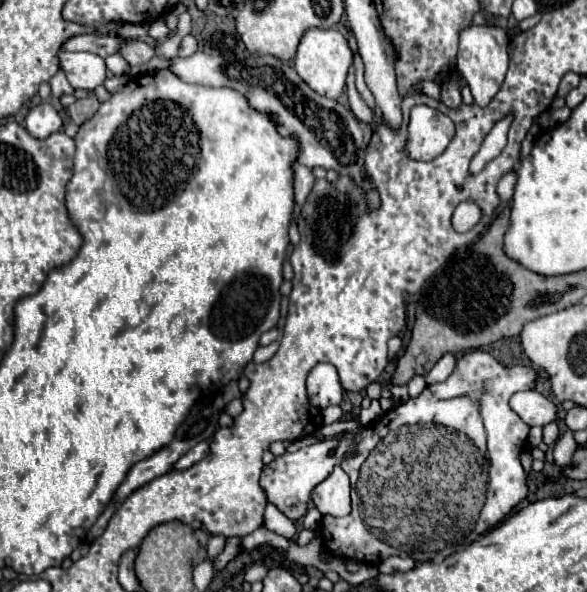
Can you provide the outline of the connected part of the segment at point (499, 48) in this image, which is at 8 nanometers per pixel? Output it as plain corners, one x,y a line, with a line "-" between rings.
468,25
460,33
460,49
456,57
456,69
472,89
474,101
486,107
498,93
504,75
508,71
508,35
504,29
494,25

